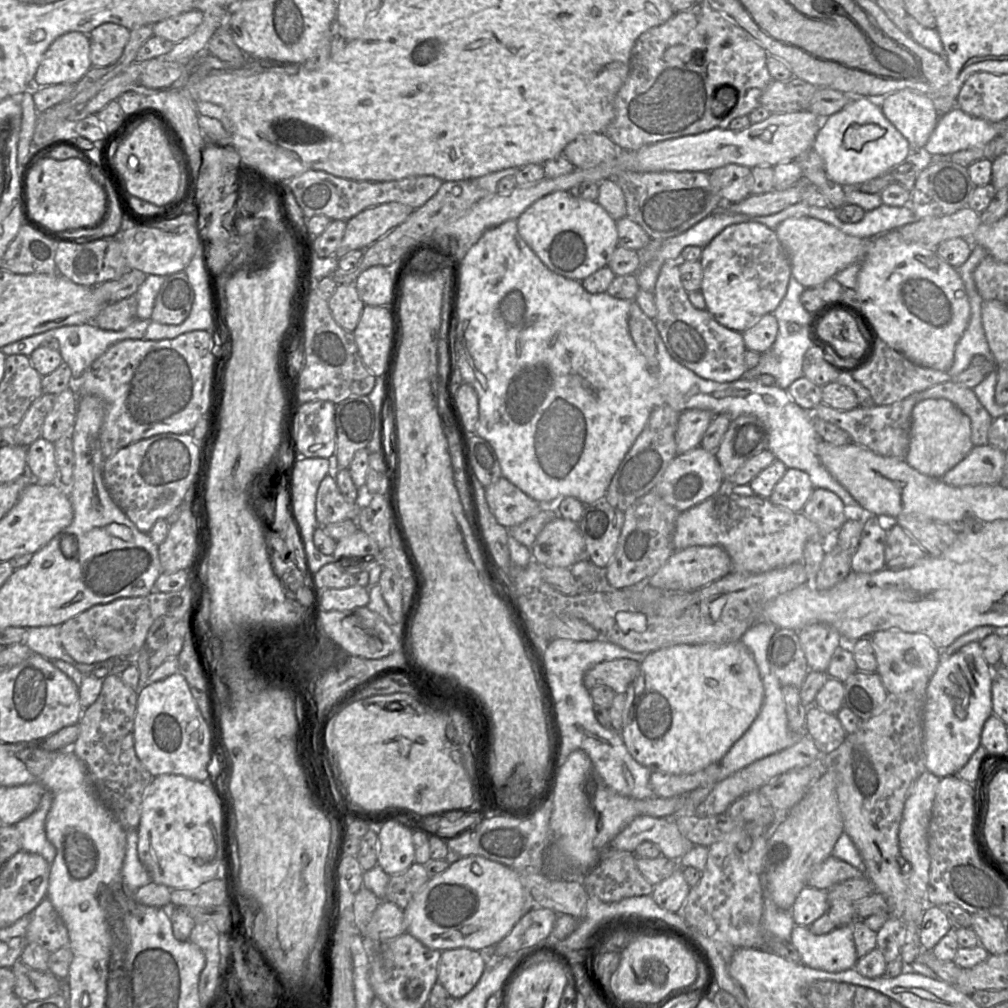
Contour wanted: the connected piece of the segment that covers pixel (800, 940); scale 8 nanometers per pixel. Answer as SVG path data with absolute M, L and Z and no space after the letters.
M795 925L790 943L799 952L802 964L813 969L842 972L857 963L851 925L836 927L821 935L813 934L808 926Z

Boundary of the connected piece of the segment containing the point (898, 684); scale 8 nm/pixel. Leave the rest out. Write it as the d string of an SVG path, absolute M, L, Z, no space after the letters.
M885 630L875 632L869 638L875 651L877 673L887 693L906 692L917 682L929 682L942 659L942 652L920 634Z

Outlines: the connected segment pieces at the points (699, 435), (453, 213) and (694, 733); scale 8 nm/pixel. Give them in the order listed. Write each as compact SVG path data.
M690 409L682 412L678 421L675 441L678 454L699 447L715 415L707 410Z
M511 167L473 179L443 181L441 187L433 197L419 208L413 210L403 223L368 246L364 250L359 265L354 270L342 271L338 268L331 277L338 285L354 284L358 276L372 266L390 267L391 265L395 265L400 256L408 248L418 241L431 236L438 226L449 219L455 219L461 216L478 202L496 194L498 182L504 177L515 176L519 169L518 167Z
M739 640L726 644L677 644L648 653L625 693L620 736L631 754L651 771L696 773L719 763L758 716L764 686L751 652Z

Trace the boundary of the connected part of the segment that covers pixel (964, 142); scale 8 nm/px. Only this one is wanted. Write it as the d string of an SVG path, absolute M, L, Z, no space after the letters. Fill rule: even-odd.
M955 106L939 117L924 149L931 155L951 155L983 146L1003 131L1003 122L992 123L976 118Z

